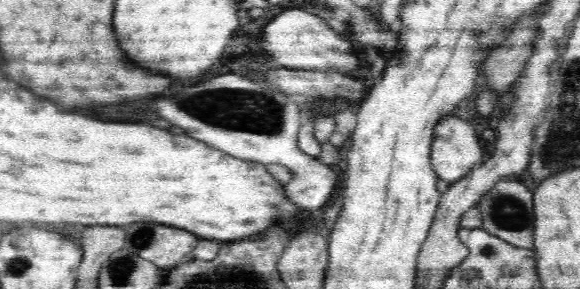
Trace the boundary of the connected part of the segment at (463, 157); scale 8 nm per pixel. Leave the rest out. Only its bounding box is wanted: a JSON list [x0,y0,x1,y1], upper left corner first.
[430,112,482,184]

